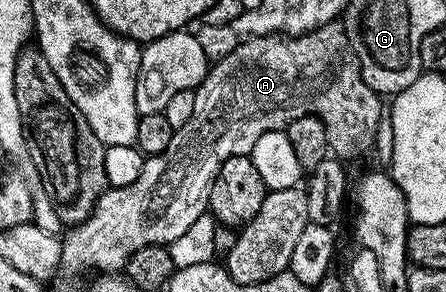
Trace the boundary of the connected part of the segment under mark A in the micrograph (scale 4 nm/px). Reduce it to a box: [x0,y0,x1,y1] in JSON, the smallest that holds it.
[60,20,381,276]

